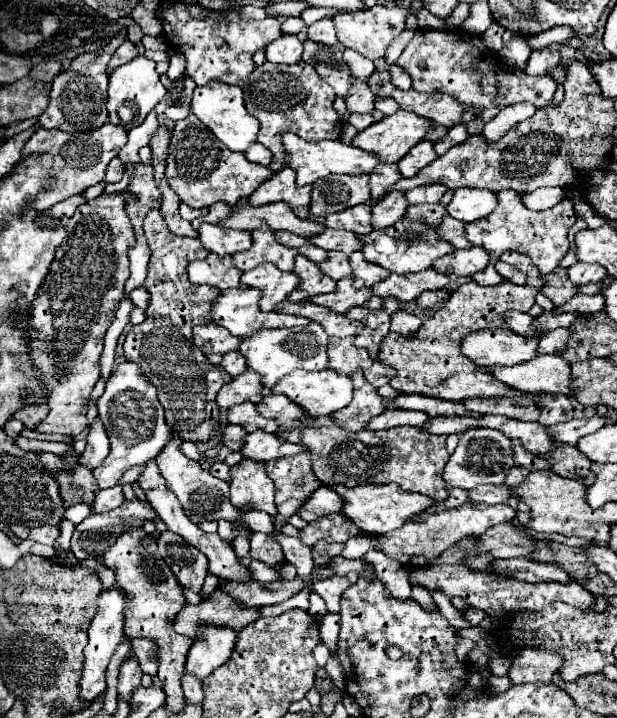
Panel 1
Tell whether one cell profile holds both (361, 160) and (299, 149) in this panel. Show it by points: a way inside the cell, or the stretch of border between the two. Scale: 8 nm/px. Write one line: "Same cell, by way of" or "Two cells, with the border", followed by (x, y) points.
Same cell, by way of (330, 156)

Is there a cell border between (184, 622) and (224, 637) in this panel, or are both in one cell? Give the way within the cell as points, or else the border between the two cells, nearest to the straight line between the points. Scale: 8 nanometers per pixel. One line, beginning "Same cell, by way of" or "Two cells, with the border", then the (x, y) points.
Two cells, with the border (193, 641), (195, 641), (195, 639), (198, 639), (200, 630), (206, 629), (210, 626), (215, 626), (215, 628), (228, 627), (237, 633)

